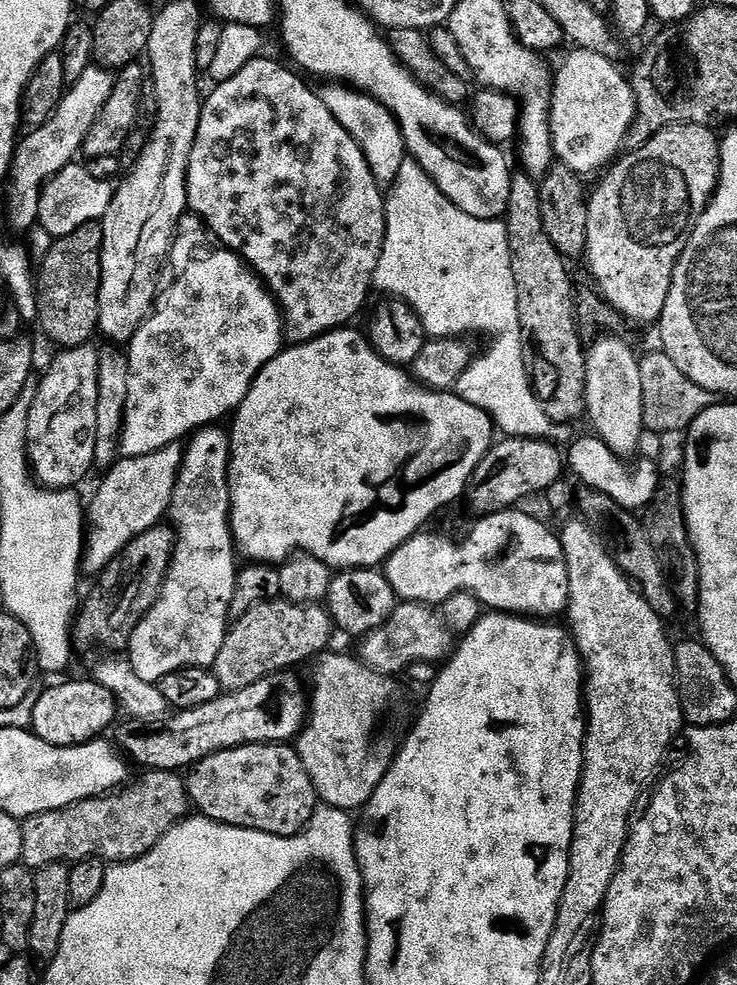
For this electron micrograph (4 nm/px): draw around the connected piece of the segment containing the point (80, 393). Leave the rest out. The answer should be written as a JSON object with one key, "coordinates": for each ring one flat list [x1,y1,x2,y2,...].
{"coordinates":[[83,344,77,348,66,348,57,351,57,356,53,358,52,365,48,368,48,373,36,384,36,397,32,400,30,414,28,415,28,462,35,479,45,488,53,490,72,490,77,487,76,483,87,474,93,471,95,465,95,427,97,425,97,405,98,405,98,370,100,353,96,348]]}

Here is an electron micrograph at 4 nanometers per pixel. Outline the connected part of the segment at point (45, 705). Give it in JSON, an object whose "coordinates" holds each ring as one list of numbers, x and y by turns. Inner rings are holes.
{"coordinates":[[96,679,68,680,65,684,56,684,39,693,30,717,30,728,38,738,50,742,50,746,69,748,103,737,104,731,112,723,117,723,116,714,118,705,115,697]]}

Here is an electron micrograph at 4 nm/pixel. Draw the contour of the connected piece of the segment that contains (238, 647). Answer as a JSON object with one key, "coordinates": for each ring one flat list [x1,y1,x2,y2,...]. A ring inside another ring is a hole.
{"coordinates":[[277,598,254,606,242,618,232,620,222,650,211,670,225,693,246,690,268,676,287,673,295,664,305,664,329,647,334,621,327,607,320,604,293,604]]}

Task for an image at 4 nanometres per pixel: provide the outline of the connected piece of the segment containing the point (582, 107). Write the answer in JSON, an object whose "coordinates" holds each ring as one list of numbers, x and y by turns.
{"coordinates":[[572,50,560,73,555,73,552,85,552,102,548,110,552,151,559,163,577,174,603,169,621,151,636,113,629,85,625,81,623,84,618,77,612,76,610,69,600,64,603,64,602,57,598,53]]}

